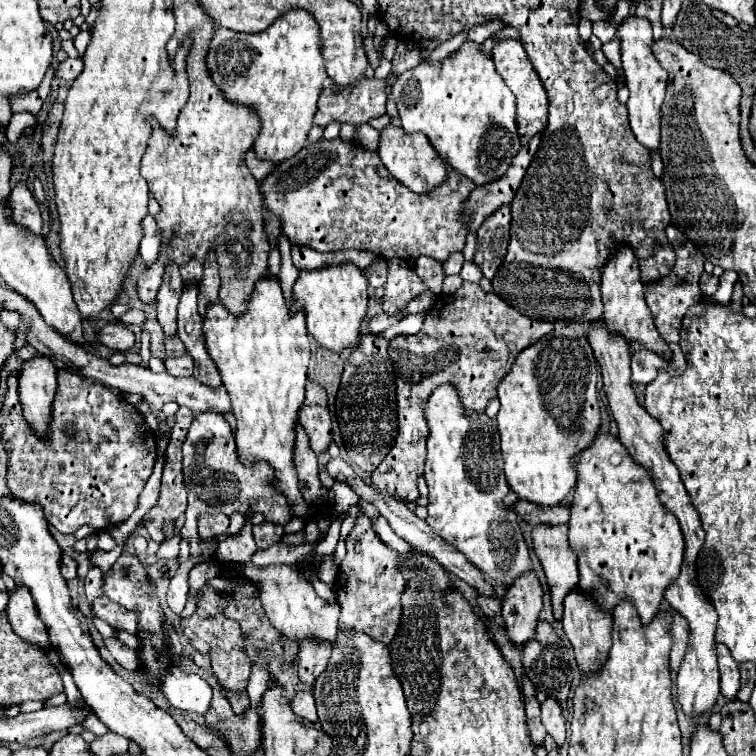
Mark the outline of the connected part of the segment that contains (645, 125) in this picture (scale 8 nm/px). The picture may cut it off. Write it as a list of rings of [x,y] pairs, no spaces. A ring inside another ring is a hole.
[[[628,17],[620,27],[616,27],[616,33],[620,37],[622,69],[624,69],[626,85],[630,89],[630,97],[628,97],[630,129],[632,129],[634,137],[640,143],[644,143],[644,147],[658,149],[658,145],[660,145],[660,105],[666,95],[668,73],[660,67],[660,63],[652,55],[652,47],[650,47],[650,43],[654,41],[652,25],[648,19]]]

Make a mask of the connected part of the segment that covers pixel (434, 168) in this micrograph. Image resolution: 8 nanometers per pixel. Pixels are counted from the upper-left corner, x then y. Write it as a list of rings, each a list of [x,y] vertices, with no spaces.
[[[388,125],[384,131],[380,131],[380,147],[378,153],[382,157],[384,167],[410,191],[414,193],[428,193],[434,187],[442,185],[448,179],[448,167],[446,163],[440,159],[440,155],[436,155],[436,151],[432,151],[432,145],[428,143],[426,135],[408,135],[402,127],[396,125]]]

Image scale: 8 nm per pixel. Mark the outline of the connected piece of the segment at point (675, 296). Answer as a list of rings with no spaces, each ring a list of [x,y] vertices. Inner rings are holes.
[[[674,225],[666,227],[666,235],[668,235],[674,251],[676,251],[676,265],[674,265],[672,273],[668,277],[664,277],[660,283],[646,285],[644,299],[652,311],[652,319],[654,319],[654,325],[658,329],[660,337],[670,345],[670,343],[678,343],[678,339],[680,339],[680,325],[682,325],[686,311],[702,299],[698,279],[704,273],[704,261],[706,259],[702,255],[702,251],[692,241],[688,241],[686,235],[682,231],[678,231]]]

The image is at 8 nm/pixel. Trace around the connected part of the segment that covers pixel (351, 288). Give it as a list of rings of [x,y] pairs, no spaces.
[[[338,265],[316,271],[302,271],[294,283],[296,303],[290,307],[292,313],[304,313],[306,329],[318,345],[340,353],[358,343],[362,323],[368,313],[368,281],[354,265]]]

